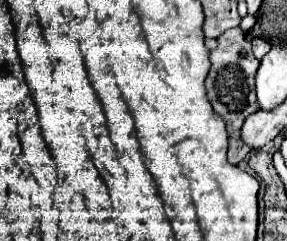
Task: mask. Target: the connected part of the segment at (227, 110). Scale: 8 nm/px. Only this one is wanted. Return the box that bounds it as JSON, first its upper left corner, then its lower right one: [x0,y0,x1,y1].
[206,28,260,164]

